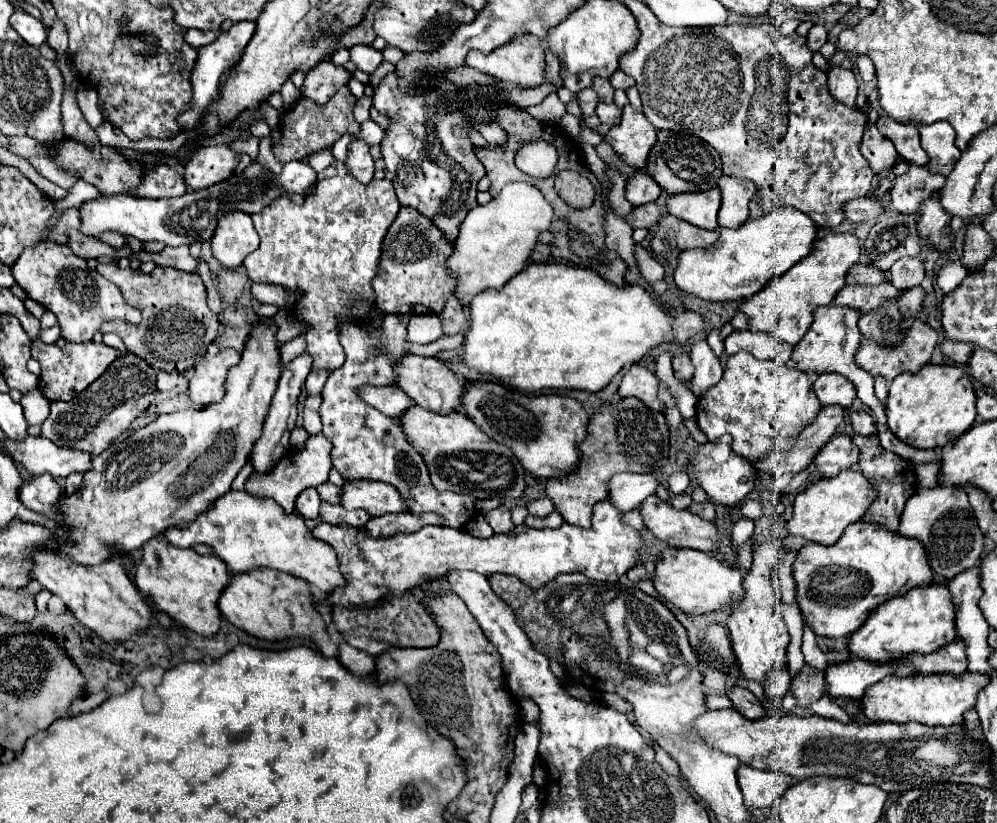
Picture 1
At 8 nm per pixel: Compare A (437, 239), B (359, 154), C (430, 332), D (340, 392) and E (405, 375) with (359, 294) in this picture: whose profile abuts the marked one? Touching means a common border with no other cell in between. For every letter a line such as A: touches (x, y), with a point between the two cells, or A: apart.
A: touches (380, 258)
B: touches (358, 180)
C: apart
D: touches (342, 344)
E: apart

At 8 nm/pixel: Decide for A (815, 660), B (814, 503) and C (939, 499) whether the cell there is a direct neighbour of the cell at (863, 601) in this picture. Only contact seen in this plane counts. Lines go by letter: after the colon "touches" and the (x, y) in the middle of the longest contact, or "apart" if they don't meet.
A: touches (810, 627)
B: touches (837, 539)
C: touches (921, 546)

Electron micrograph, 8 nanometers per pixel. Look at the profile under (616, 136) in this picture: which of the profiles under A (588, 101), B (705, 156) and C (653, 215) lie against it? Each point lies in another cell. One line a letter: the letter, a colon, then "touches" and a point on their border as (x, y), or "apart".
A: apart
B: touches (650, 148)
C: apart

